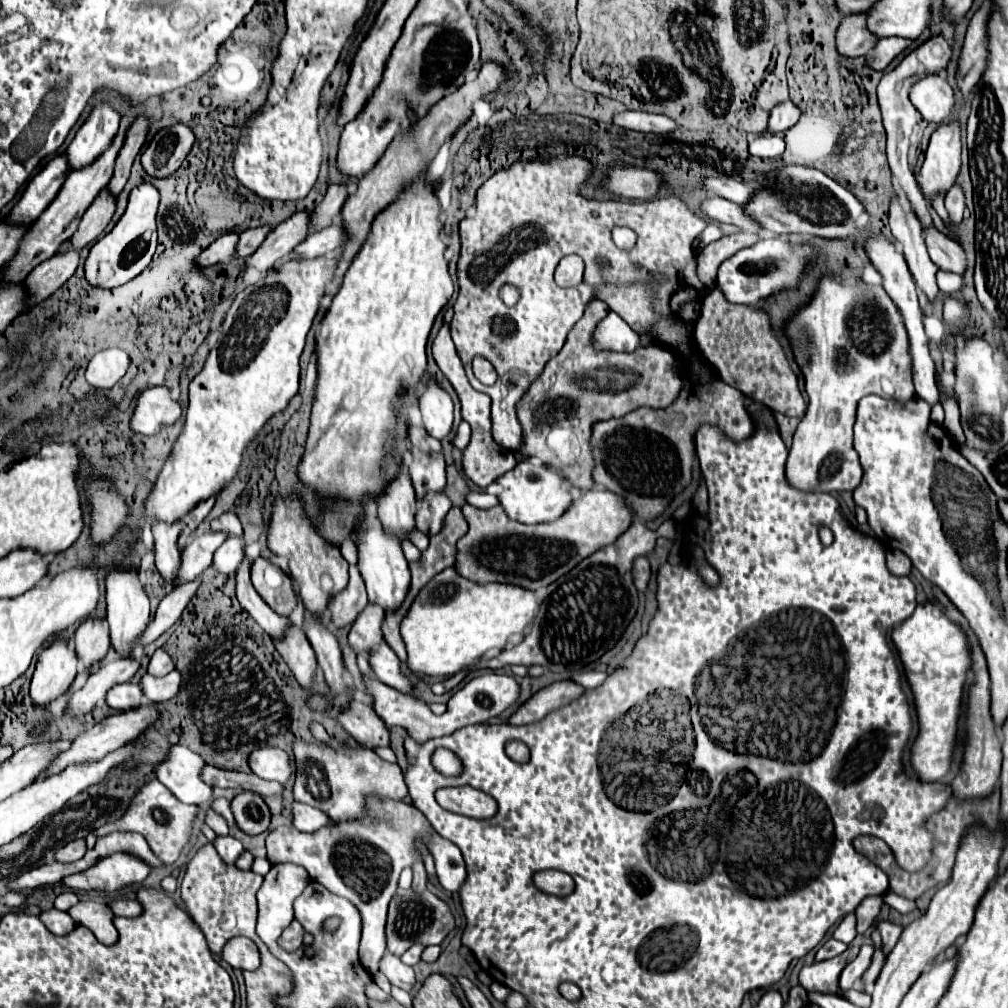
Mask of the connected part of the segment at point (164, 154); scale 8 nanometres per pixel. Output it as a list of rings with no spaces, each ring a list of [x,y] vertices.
[[[178,123],[174,127],[160,129],[140,157],[142,167],[150,177],[166,179],[182,165],[192,145],[194,133],[186,125]]]

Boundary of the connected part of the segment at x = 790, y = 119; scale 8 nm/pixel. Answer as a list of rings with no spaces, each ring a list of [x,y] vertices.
[[[782,101],[772,109],[772,117],[768,123],[768,131],[766,133],[778,133],[778,131],[786,131],[792,125],[796,125],[800,117],[800,109],[792,103],[792,101]]]

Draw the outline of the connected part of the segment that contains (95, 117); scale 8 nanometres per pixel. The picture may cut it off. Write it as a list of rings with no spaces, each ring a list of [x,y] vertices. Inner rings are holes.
[[[96,105],[64,151],[70,171],[78,171],[94,163],[112,145],[112,139],[118,133],[118,125],[120,115],[110,105]]]

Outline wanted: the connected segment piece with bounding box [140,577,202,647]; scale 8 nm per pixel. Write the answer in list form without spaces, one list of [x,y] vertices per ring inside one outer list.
[[[196,577],[190,583],[184,583],[176,589],[172,589],[158,605],[154,619],[150,621],[150,625],[144,629],[144,633],[140,635],[140,645],[146,647],[150,645],[154,639],[158,639],[166,629],[170,629],[182,615],[184,607],[190,603],[190,599],[196,595],[198,587],[200,587],[200,577]]]

